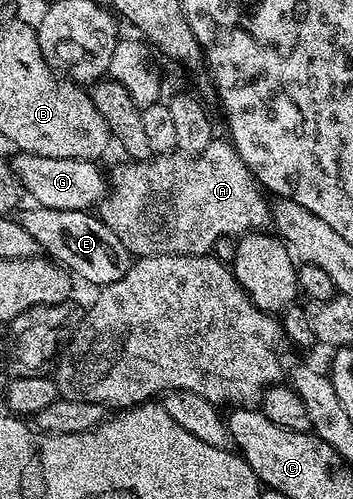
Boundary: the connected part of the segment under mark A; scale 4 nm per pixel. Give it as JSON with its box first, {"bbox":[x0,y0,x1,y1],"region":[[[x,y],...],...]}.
{"bbox":[98,140,270,258],"region":[[[214,140],[200,154],[191,156],[179,152],[156,154],[155,157],[147,162],[124,160],[121,166],[113,168],[112,174],[110,170],[110,185],[107,187],[104,199],[99,204],[98,217],[106,224],[106,227],[110,228],[110,231],[114,232],[115,236],[118,236],[132,256],[136,258],[149,258],[150,256],[162,256],[163,254],[208,254],[213,249],[215,241],[222,236],[239,239],[249,232],[263,231],[265,229],[264,225],[269,225],[270,202],[266,197],[265,191],[261,189],[256,179],[248,171],[242,156],[238,156],[238,152],[233,148],[231,141],[223,141]]]}

